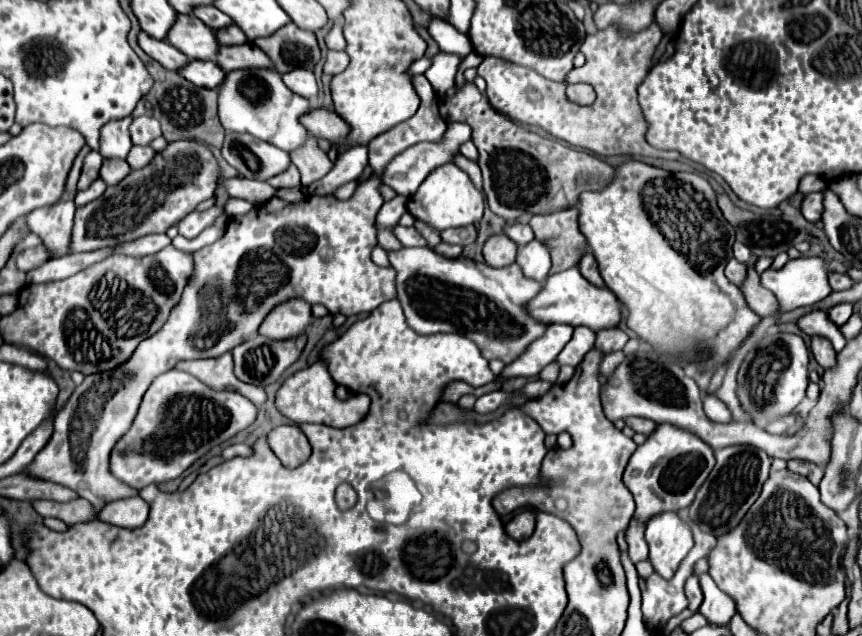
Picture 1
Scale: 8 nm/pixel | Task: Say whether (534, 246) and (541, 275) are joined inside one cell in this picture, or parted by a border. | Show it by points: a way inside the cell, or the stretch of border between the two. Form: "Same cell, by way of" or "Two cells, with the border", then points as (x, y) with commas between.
Same cell, by way of (541, 261)

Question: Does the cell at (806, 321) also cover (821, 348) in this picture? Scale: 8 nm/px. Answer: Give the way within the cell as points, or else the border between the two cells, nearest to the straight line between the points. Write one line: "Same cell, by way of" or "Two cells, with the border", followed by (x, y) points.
Two cells, with the border (812, 337), (821, 336), (827, 338), (832, 343), (832, 346), (834, 347), (834, 350), (836, 350), (837, 353)

